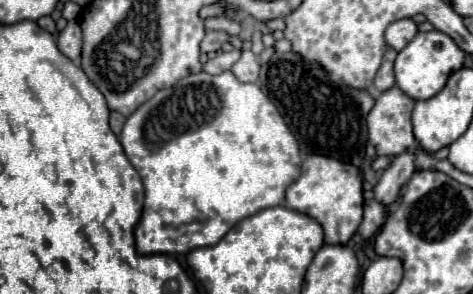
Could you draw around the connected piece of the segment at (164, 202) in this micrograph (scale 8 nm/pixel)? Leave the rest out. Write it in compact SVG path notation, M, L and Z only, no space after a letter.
M198 72L198 74L190 74L190 76L182 78L178 84L174 84L170 88L160 90L154 98L150 98L142 106L138 106L136 112L132 112L128 116L128 120L122 128L122 134L120 134L120 144L124 148L126 158L140 174L142 184L144 184L144 192L146 192L142 218L136 226L136 250L140 254L186 254L188 250L192 250L196 246L212 246L212 244L220 242L220 238L224 238L224 234L236 222L240 222L240 218L248 218L264 208L280 206L284 202L286 188L298 178L298 174L300 174L298 170L300 170L300 162L302 162L298 142L296 142L296 138L292 138L292 132L288 130L288 126L280 118L276 106L272 106L270 98L256 84L240 82L232 72L222 72L218 76Z

